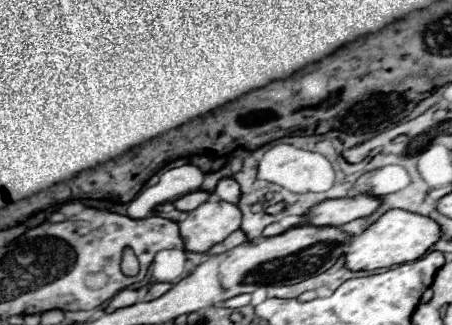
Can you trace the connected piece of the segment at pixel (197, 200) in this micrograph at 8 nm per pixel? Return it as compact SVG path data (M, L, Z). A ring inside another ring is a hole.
M197 189L197 191L191 191L191 193L183 195L183 197L179 197L173 205L175 205L175 209L179 209L179 211L193 211L193 209L197 209L201 203L205 203L205 201L209 201L209 199L211 199L211 193L209 193L209 191Z

